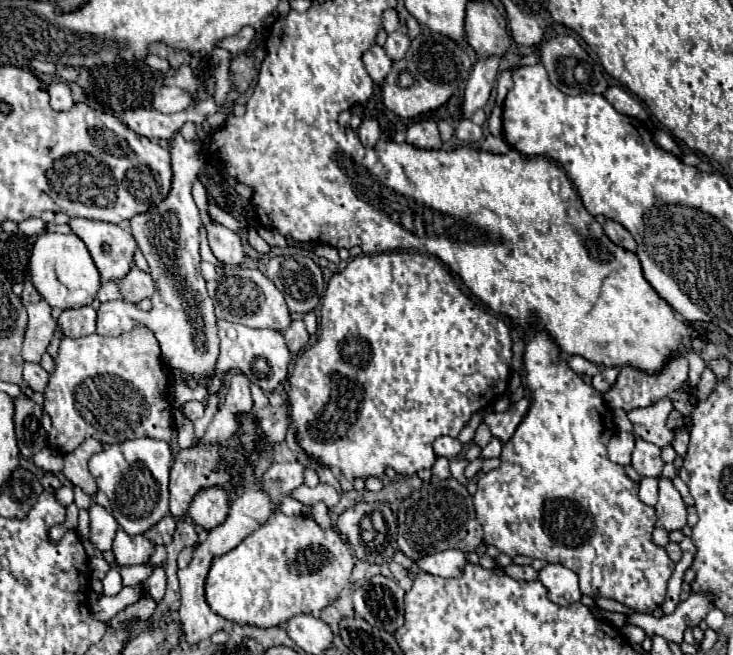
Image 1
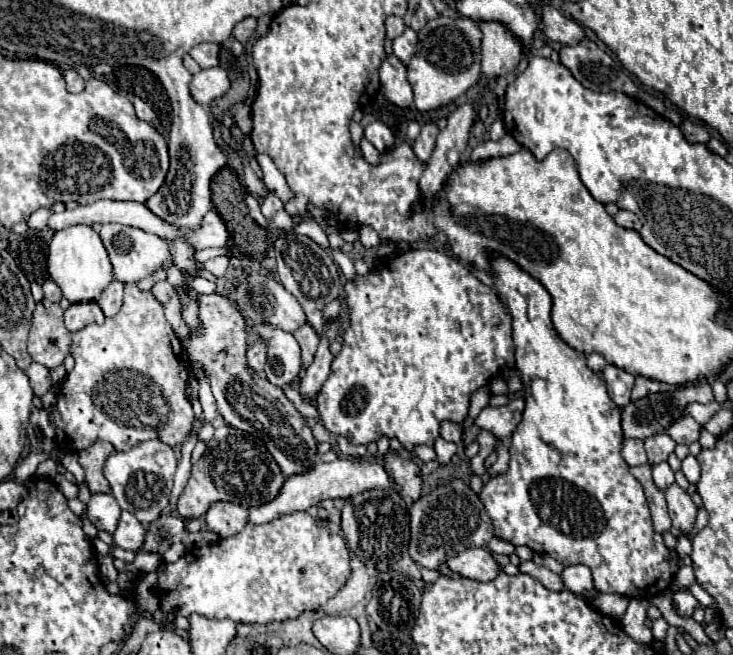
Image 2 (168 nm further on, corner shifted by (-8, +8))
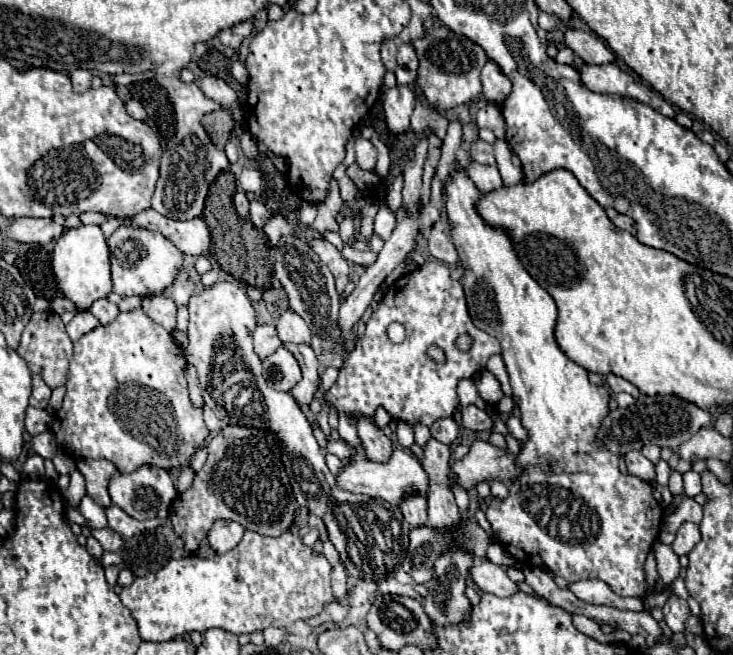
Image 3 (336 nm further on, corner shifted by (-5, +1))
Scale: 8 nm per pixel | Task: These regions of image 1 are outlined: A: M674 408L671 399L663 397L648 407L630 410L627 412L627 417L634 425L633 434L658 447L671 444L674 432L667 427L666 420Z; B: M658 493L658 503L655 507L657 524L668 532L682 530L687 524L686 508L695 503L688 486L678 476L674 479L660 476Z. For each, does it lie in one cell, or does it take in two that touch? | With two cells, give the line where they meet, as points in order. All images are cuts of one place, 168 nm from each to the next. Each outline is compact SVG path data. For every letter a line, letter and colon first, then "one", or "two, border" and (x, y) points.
A: one
B: two, border (673, 479), (675, 488), (687, 506)

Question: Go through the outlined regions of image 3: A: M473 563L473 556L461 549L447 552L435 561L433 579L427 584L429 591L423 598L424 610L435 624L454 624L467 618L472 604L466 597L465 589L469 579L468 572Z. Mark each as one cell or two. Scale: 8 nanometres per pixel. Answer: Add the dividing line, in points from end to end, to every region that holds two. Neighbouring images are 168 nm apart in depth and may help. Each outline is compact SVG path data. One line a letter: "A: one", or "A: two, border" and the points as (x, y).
A: one

